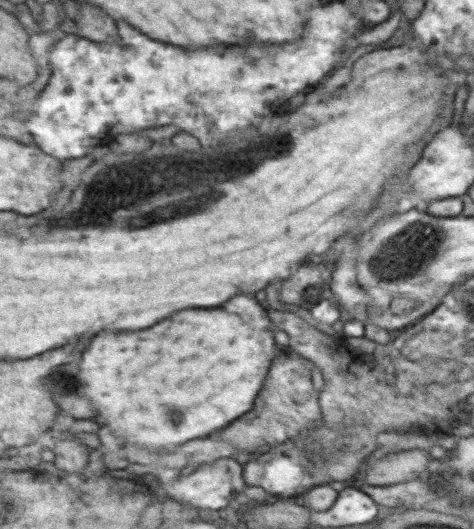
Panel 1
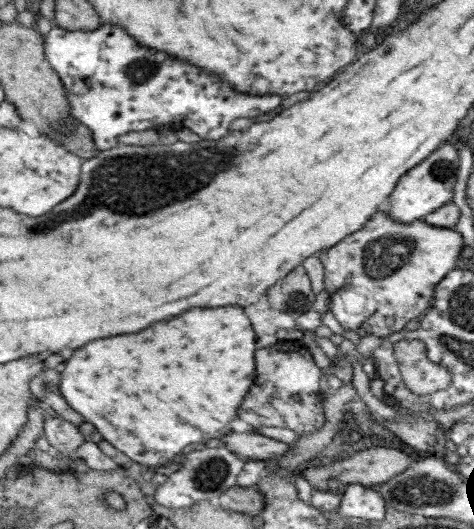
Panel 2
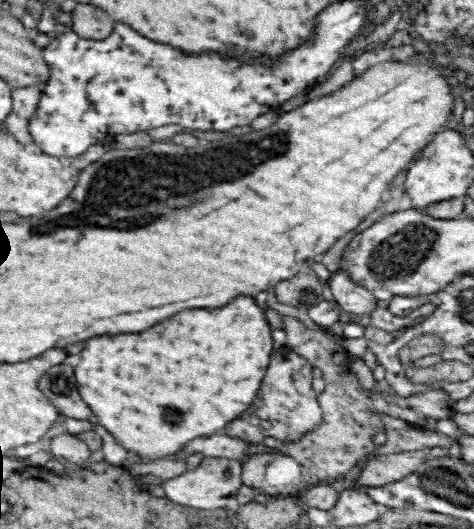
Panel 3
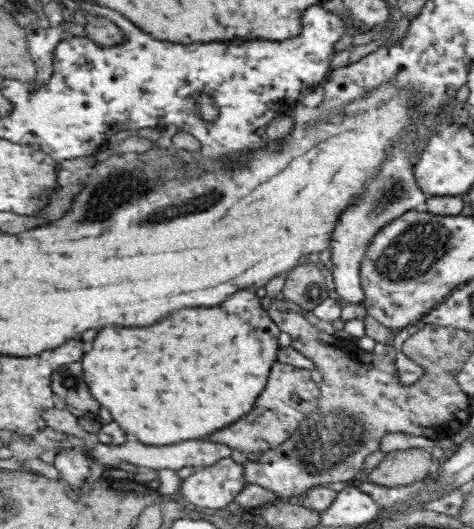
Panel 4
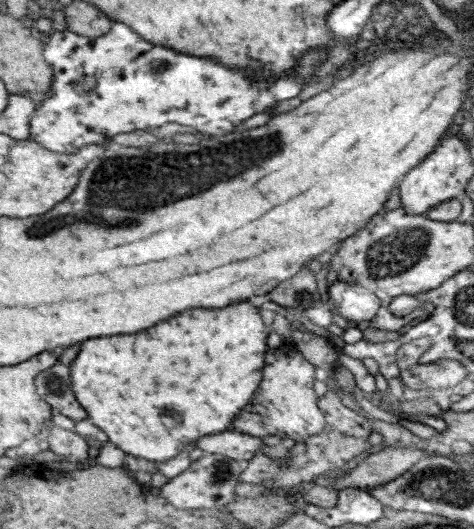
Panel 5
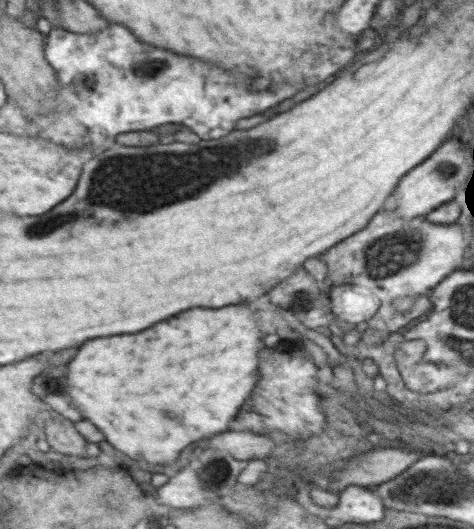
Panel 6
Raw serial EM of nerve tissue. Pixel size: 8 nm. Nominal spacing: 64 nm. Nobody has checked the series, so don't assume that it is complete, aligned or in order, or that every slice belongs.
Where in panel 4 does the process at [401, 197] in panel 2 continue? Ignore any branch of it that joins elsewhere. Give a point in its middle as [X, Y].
[451, 165]

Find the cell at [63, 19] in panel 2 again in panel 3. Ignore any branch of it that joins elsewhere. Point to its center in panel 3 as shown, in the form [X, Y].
[90, 23]

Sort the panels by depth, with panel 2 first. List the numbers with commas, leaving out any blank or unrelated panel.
2, 6, 5, 3, 1, 4

